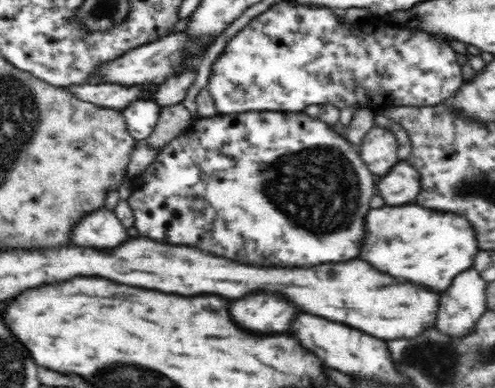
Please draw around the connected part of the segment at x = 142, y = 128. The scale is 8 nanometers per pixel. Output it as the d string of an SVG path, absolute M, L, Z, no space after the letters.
M140 99L123 110L130 135L144 140L159 119L159 104L153 99Z

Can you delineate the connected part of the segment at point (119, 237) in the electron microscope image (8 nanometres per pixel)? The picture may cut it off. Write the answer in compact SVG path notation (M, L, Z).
M100 208L88 214L74 228L72 234L72 242L76 246L86 246L86 248L106 252L106 254L114 254L128 240L130 240L128 228L122 224L114 212L106 208Z

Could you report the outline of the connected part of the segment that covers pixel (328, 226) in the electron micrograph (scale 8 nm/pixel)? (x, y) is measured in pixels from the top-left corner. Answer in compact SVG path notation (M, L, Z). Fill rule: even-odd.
M248 111L220 114L214 118L195 118L180 136L161 148L154 161L140 174L142 186L133 190L128 202L134 211L135 227L148 238L160 242L190 242L190 246L202 246L204 250L214 250L216 254L226 254L228 258L256 258L258 254L256 262L286 262L288 266L294 266L354 258L354 246L358 246L358 222L362 222L362 214L368 210L372 196L377 194L377 179L376 174L370 171L370 167L362 159L360 150L356 150L354 144L340 132L330 128L330 124L326 124L324 120L312 118L303 111Z

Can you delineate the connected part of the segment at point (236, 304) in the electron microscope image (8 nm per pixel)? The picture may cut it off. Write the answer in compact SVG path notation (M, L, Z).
M250 294L232 300L228 306L230 320L252 336L276 336L286 332L288 320L296 310L270 294Z

